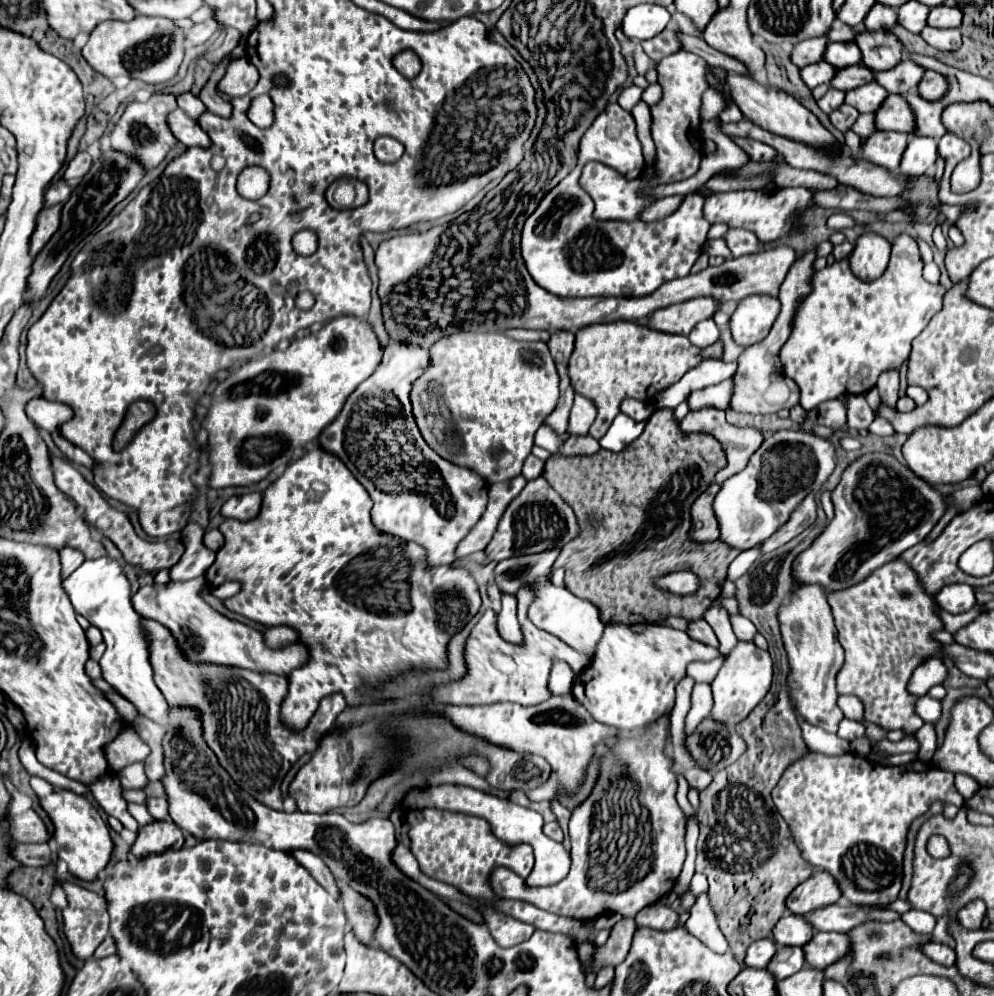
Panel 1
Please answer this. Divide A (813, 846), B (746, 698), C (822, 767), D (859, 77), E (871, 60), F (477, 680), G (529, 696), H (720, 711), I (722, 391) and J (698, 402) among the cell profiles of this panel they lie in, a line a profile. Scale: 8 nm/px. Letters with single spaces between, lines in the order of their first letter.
A C
B H
D
E
F G
I J

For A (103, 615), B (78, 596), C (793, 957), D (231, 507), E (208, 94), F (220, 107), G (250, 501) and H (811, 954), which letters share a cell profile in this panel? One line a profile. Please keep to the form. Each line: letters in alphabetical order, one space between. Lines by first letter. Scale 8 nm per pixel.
A B
C
D G
E F
H

